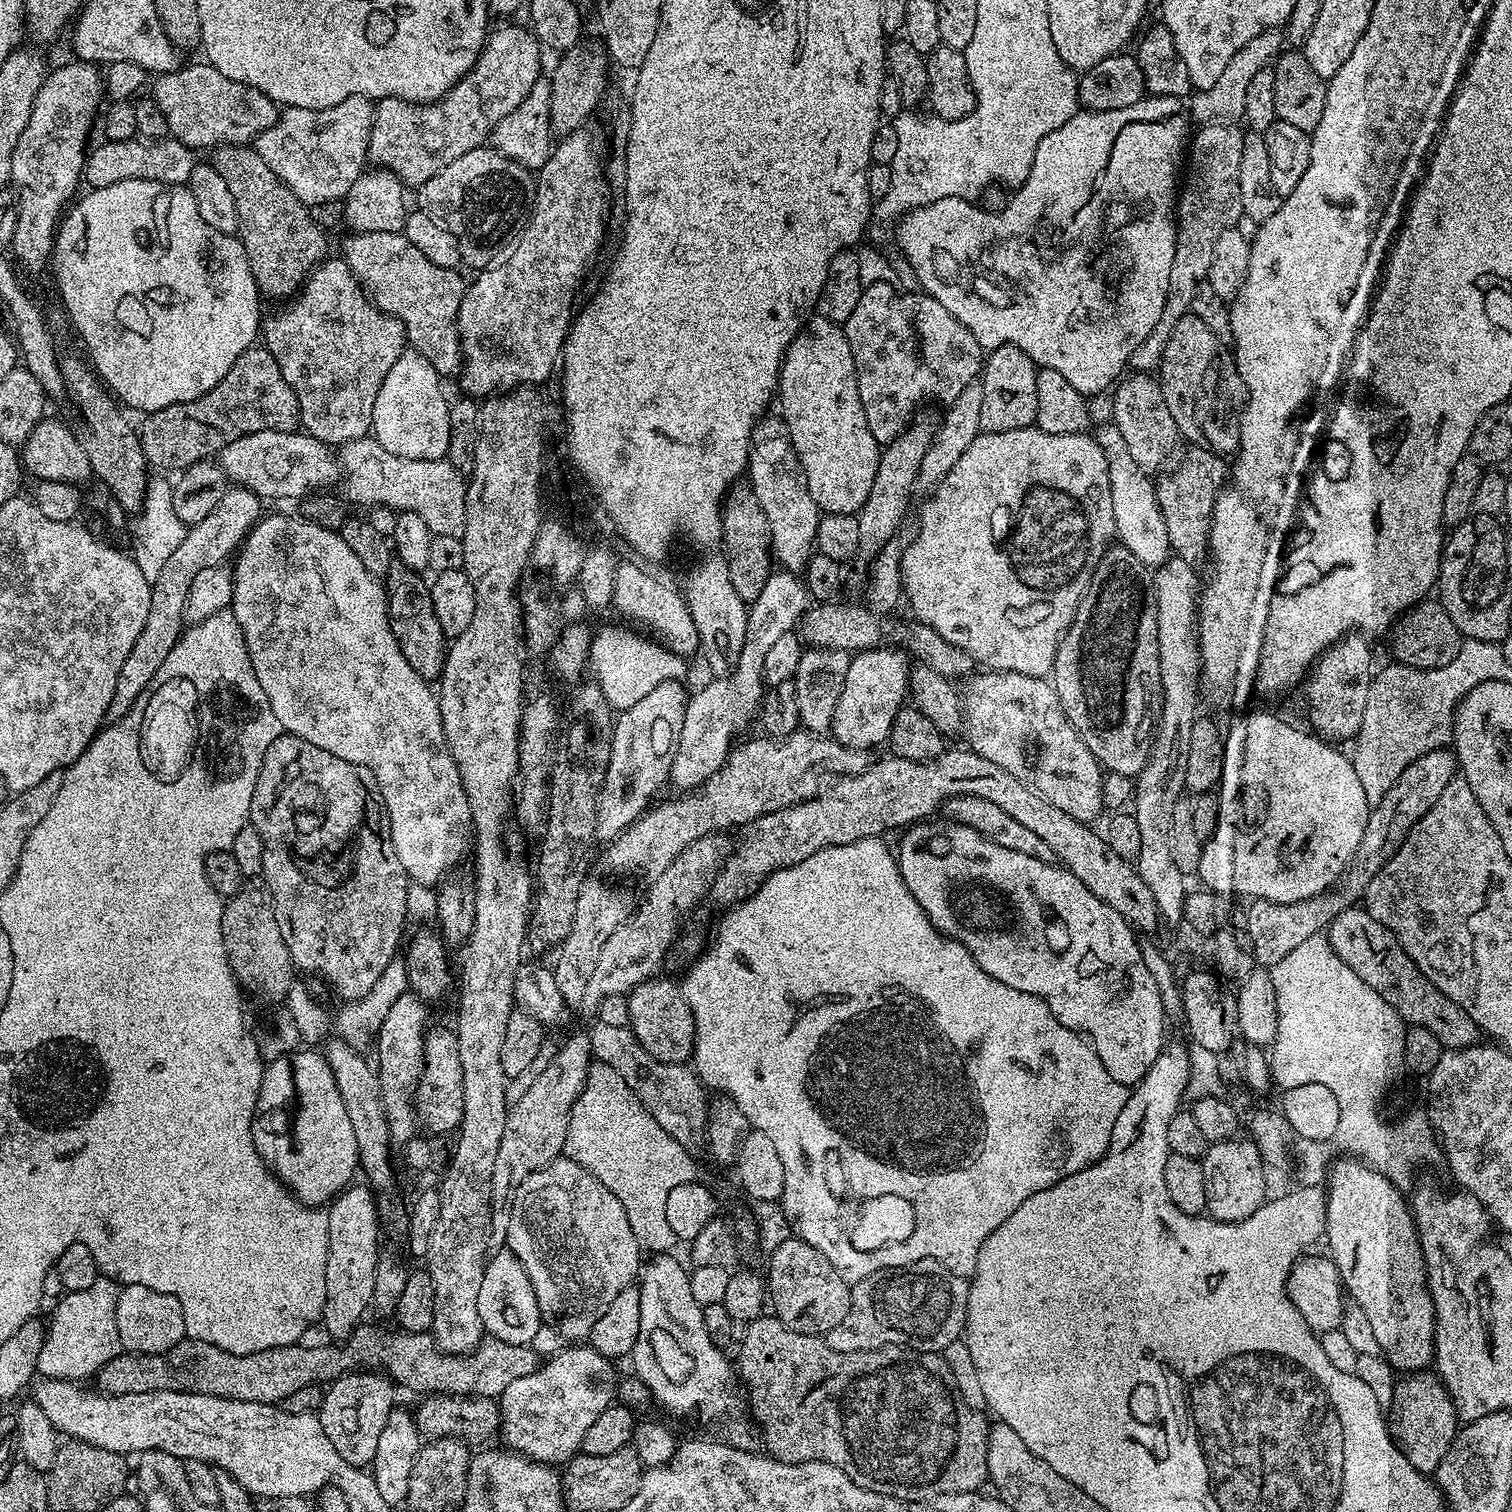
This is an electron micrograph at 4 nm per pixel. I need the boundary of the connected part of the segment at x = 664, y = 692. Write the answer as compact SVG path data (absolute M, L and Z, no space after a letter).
M676 678L663 680L646 695L646 698L642 698L640 702L635 702L634 706L626 708L616 716L618 717L616 725L613 726L612 732L610 732L609 766L606 770L605 781L602 782L600 793L597 796L596 833L594 835L597 841L611 842L620 833L625 832L635 820L649 810L650 805L653 803L652 795L664 783L666 785L669 783L672 762L682 734L689 697L689 693L684 692L683 686L679 684L680 682Z

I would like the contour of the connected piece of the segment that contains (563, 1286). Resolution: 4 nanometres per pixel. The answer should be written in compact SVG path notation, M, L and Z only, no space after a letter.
M567 1158L552 1160L546 1166L542 1166L537 1172L532 1172L528 1175L522 1182L522 1186L516 1188L508 1214L506 1248L507 1251L516 1255L518 1262L522 1262L522 1266L534 1286L534 1294L538 1298L538 1310L540 1311L541 1321L545 1325L553 1324L562 1335L569 1336L572 1339L569 1341L572 1342L580 1342L588 1337L594 1322L598 1322L598 1318L602 1318L602 1314L606 1314L606 1306L610 1306L610 1302L614 1302L614 1298L618 1298L618 1294L622 1294L622 1290L627 1284L631 1284L637 1279L638 1273L642 1268L642 1259L640 1260L640 1257L642 1257L641 1248L638 1242L635 1241L630 1221L626 1216L626 1210L623 1209L618 1198L590 1170Z

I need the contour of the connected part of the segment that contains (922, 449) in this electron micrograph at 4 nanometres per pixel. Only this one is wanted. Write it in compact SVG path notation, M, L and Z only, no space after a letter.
M919 420L909 424L901 436L894 438L894 442L883 445L878 462L878 474L874 474L874 486L870 486L870 498L866 498L856 516L858 542L864 540L864 548L874 548L880 552L888 540L897 535L896 531L908 512L908 503L912 500L912 487L917 487L919 467L922 466L922 458L930 449L934 435L934 424L928 420Z

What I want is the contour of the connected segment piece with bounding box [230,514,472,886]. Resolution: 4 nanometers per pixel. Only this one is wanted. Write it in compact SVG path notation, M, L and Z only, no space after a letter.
M292 514L292 516L268 516L256 521L252 526L251 532L244 537L243 543L240 544L238 551L235 553L234 561L236 560L236 568L234 567L234 579L232 582L232 603L230 610L234 614L234 618L238 622L238 626L242 630L242 638L246 642L246 650L250 658L250 666L254 666L254 674L258 678L262 690L266 690L266 698L270 702L270 710L274 710L274 718L278 718L281 729L287 735L297 736L306 742L314 742L314 746L318 746L318 750L326 750L330 754L334 754L334 758L346 758L346 762L354 762L366 766L366 770L370 770L370 774L374 774L374 778L378 782L378 790L380 791L380 798L384 802L384 813L388 815L388 825L390 826L390 838L394 842L394 854L398 854L398 862L402 862L402 866L406 870L409 881L418 884L427 884L429 886L436 886L445 879L444 876L460 859L464 856L464 851L469 851L470 848L470 825L472 822L472 811L468 805L468 799L464 793L464 787L460 781L458 774L458 766L454 762L454 758L448 749L448 743L444 737L442 730L442 718L440 717L440 701L437 693L434 691L433 685L427 680L423 680L418 674L414 674L410 662L406 662L406 658L402 655L402 650L398 650L398 642L394 642L394 634L390 630L390 622L388 621L388 597L386 595L386 588L377 577L371 576L366 570L366 566L362 566L362 561L358 559L358 554L354 554L354 550L350 550L350 546L346 546L346 542L342 542L339 531L331 532L322 526L314 526L309 520L300 519L299 515Z

